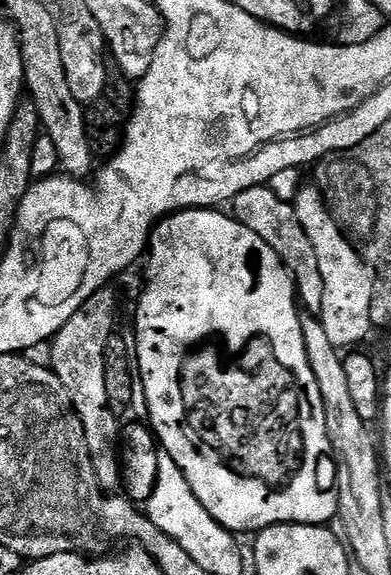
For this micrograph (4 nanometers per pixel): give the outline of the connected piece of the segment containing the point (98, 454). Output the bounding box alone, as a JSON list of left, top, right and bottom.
[50,291,121,491]

